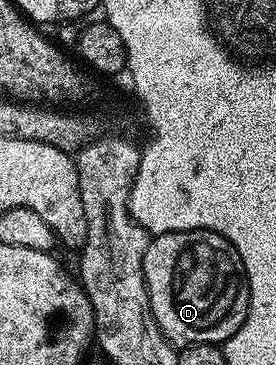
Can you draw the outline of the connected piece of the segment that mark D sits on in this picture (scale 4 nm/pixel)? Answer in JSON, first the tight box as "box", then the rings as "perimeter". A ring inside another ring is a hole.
{"box":[143,231,249,349],"perimeter":[[[172,231],[154,235],[143,253],[143,277],[149,294],[151,313],[174,348],[184,349],[197,343],[223,345],[239,330],[249,312],[249,282],[241,267],[237,250],[214,231]]]}

